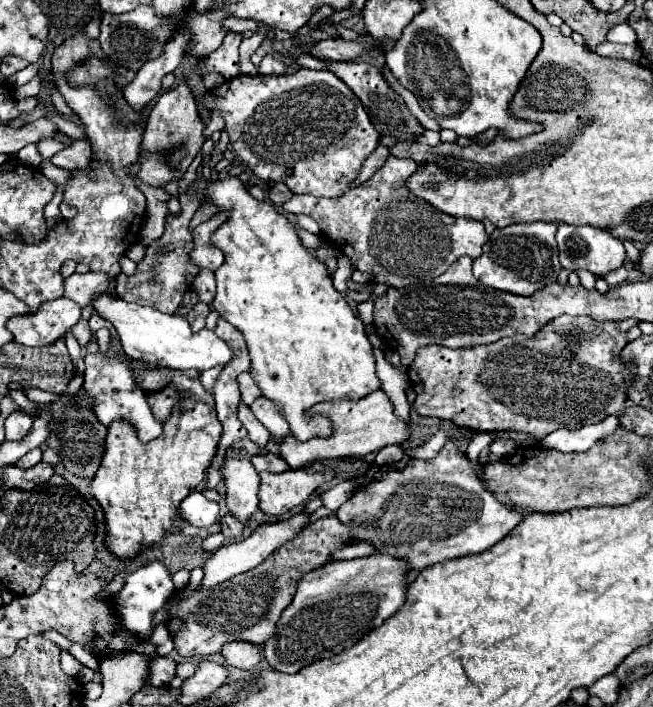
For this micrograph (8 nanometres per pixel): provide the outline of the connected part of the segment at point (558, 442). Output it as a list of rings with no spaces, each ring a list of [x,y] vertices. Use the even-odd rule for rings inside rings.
[[[609,415],[605,417],[601,423],[595,425],[585,425],[577,431],[569,431],[569,429],[557,429],[553,433],[549,433],[545,439],[539,441],[541,447],[551,447],[563,453],[575,453],[575,451],[587,451],[593,447],[593,443],[597,439],[607,437],[607,433],[613,433],[613,429],[617,429],[619,417],[617,415]]]

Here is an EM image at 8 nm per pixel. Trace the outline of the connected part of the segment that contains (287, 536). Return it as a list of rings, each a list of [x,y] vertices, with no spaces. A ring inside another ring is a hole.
[[[301,511],[301,513],[293,515],[293,517],[283,519],[283,521],[277,521],[277,523],[263,523],[263,525],[257,525],[257,529],[255,529],[247,539],[241,539],[241,541],[237,541],[237,543],[219,547],[219,549],[209,557],[209,561],[203,565],[205,577],[203,577],[201,589],[211,589],[211,587],[215,587],[217,583],[235,577],[237,573],[245,573],[245,571],[249,571],[249,569],[257,567],[257,565],[259,565],[263,559],[267,559],[275,549],[279,549],[281,545],[293,541],[293,539],[305,529],[307,523],[309,523],[309,515]]]

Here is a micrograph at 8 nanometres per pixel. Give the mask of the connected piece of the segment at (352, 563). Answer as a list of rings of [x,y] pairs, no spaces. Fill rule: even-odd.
[[[373,553],[369,557],[357,557],[349,561],[329,561],[325,567],[313,571],[311,575],[305,575],[297,585],[293,603],[281,613],[275,635],[269,641],[265,641],[265,659],[277,671],[297,673],[313,661],[343,653],[403,607],[407,593],[407,575],[409,563],[387,553]]]

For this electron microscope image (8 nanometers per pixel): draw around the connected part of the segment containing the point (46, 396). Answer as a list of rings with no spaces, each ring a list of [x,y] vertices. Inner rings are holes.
[[[29,388],[26,394],[30,401],[40,403],[40,404],[49,404],[55,401],[58,397],[54,393],[42,391],[37,388]]]

